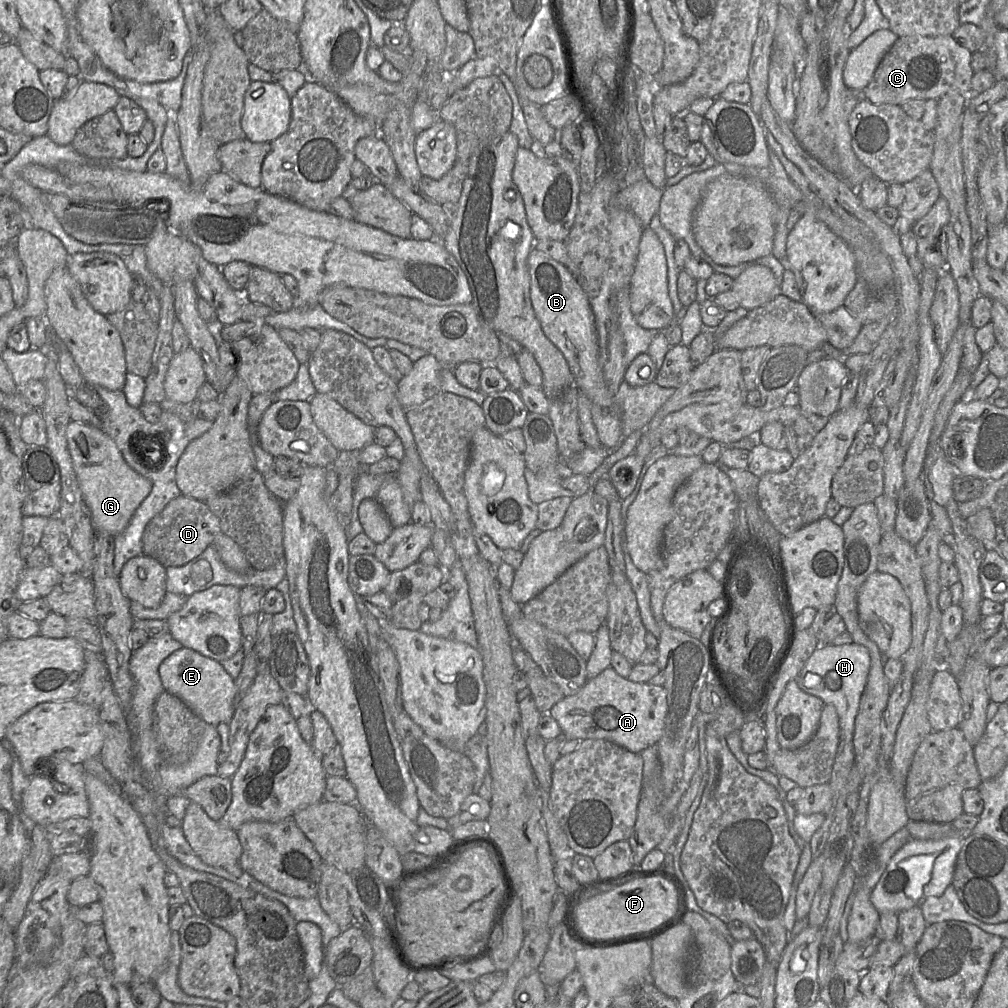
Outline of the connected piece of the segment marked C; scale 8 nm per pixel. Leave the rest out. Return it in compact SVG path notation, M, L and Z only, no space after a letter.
M952 35L899 37L865 88L865 98L874 104L900 106L909 99L938 100L948 92L968 97L974 75L971 59L972 52L959 45Z

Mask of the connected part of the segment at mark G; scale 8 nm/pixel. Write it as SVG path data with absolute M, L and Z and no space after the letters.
M71 420L66 429L66 438L95 533L112 537L118 535L126 528L136 509L151 492L151 481L128 465L116 443L101 428Z

